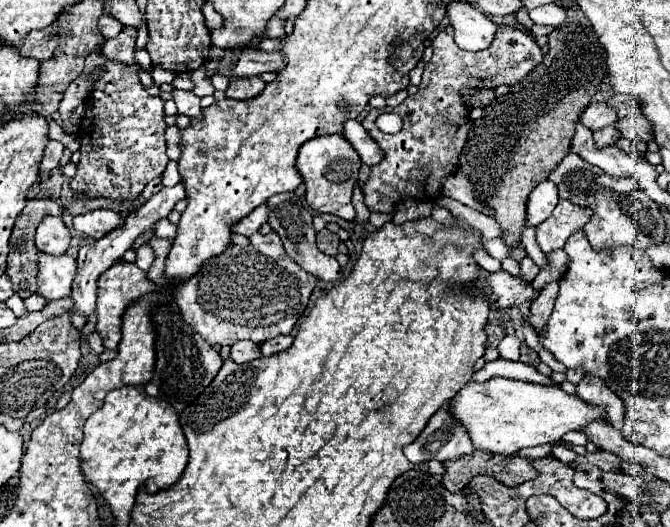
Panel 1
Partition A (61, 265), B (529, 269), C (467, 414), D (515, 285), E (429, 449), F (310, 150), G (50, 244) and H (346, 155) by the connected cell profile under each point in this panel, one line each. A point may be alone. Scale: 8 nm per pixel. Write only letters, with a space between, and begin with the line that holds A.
A
B
C
D
E
F H
G

